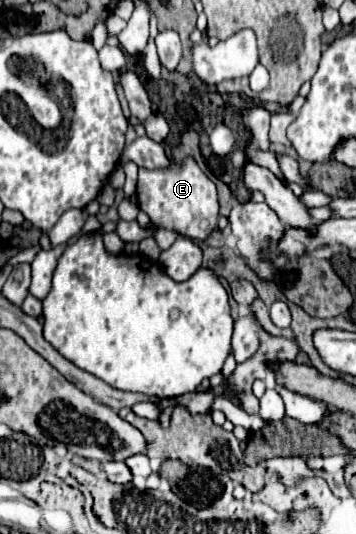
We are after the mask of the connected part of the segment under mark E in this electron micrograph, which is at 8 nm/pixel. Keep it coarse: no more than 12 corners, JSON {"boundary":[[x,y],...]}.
{"boundary":[[191,156],[139,168],[135,194],[161,228],[205,240],[217,188]]}

